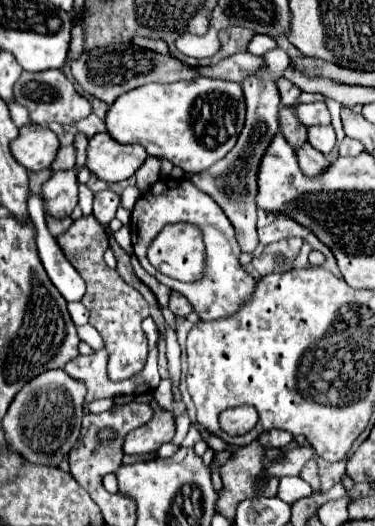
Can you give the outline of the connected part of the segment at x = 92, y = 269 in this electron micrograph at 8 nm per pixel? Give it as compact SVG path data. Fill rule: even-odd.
M93 215L81 217L71 225L67 233L57 237L57 243L63 247L63 253L69 259L69 263L79 271L79 275L87 283L87 291L81 303L89 311L89 323L101 333L105 341L105 349L109 353L109 378L112 381L120 381L139 373L147 359L147 337L141 329L141 321L149 317L149 303L137 289L127 285L117 271L105 265L103 253L107 251L109 243L103 225Z

